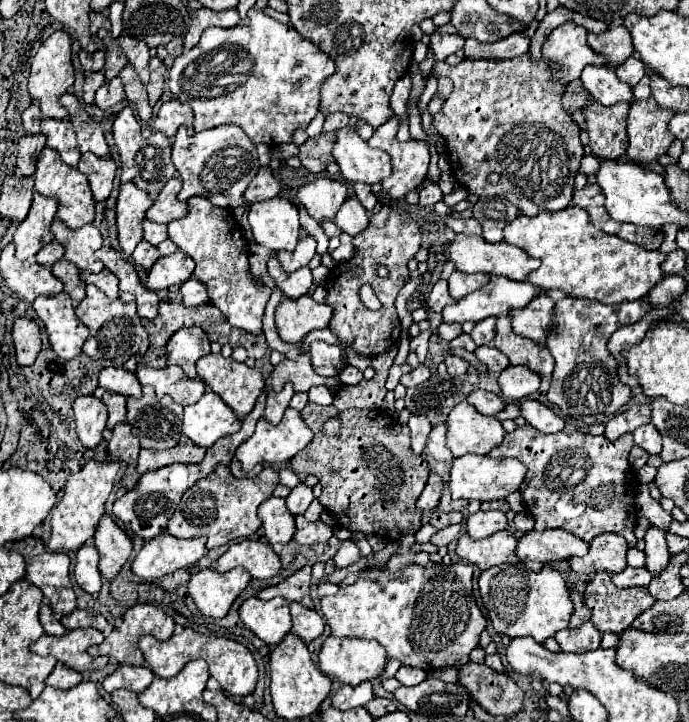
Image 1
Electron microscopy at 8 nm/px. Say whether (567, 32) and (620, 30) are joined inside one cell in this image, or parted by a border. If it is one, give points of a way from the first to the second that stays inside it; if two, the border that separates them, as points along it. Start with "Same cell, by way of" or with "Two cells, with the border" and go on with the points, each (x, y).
Two cells, with the border (589, 33), (587, 36), (588, 45), (596, 53), (608, 59), (609, 63), (607, 66)

